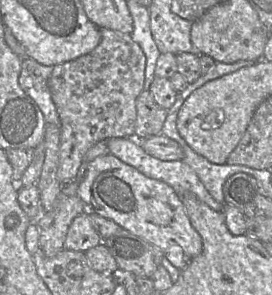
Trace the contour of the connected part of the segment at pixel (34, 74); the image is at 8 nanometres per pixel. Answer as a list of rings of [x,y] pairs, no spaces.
[[[23,58],[18,83],[39,107],[45,122],[60,127],[60,119],[48,87],[52,71],[53,66],[45,66],[34,59]]]

